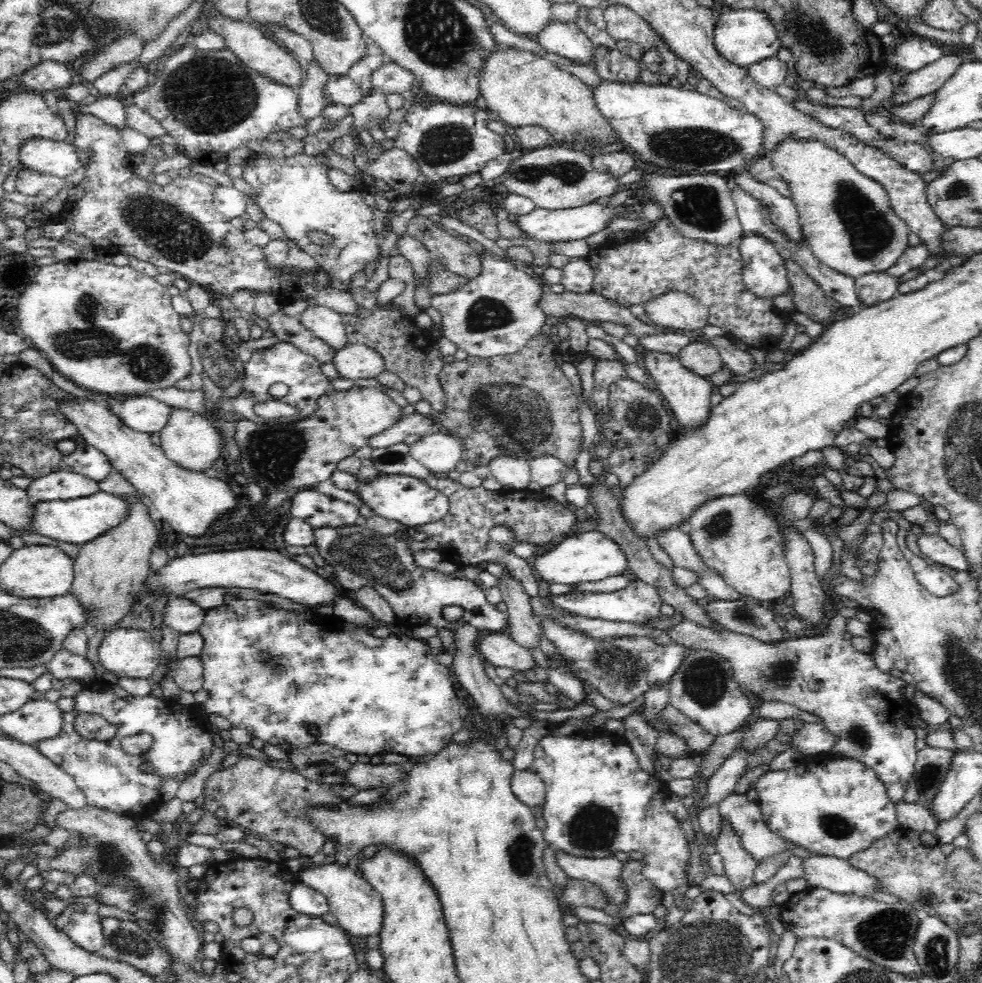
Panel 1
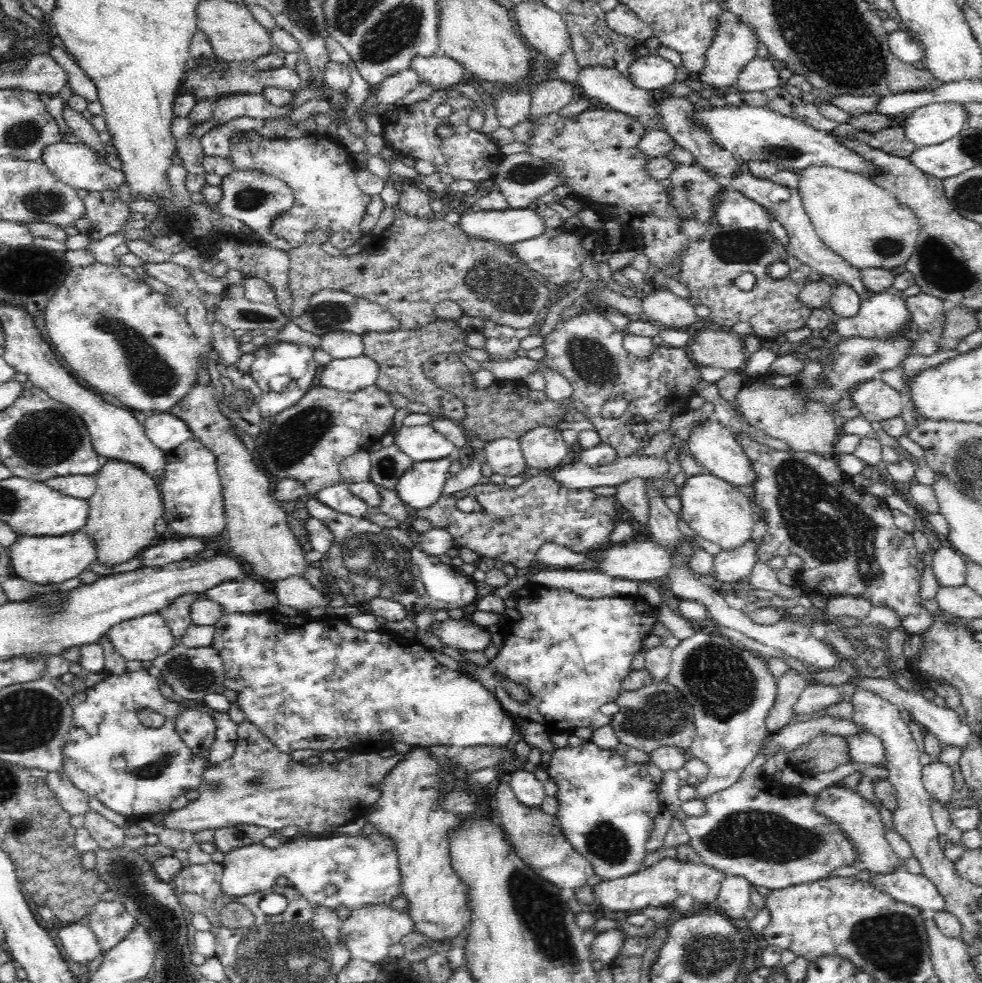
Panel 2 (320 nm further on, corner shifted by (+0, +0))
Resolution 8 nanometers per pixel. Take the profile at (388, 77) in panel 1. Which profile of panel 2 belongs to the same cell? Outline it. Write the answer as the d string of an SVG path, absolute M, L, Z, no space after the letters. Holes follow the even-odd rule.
M446 55L413 58L409 68L414 71L420 84L428 84L434 90L448 88L467 78L465 68Z

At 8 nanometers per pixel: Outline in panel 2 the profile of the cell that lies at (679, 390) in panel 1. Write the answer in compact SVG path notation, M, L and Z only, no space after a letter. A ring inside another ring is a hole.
M700 420L688 431L687 442L691 455L698 465L708 468L710 474L716 476L734 487L753 486L756 475L751 467L749 458L745 455L742 446L736 440L735 431L724 426L718 420Z

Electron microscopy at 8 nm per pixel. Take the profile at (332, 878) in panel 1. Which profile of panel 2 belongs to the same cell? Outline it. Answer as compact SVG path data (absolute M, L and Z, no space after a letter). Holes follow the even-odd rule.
M368 903L356 907L350 912L350 916L343 920L341 926L341 939L346 944L351 958L361 959L365 962L377 965L382 964L387 958L388 949L392 944L400 942L402 936L412 932L413 922L406 913L395 910L388 903Z

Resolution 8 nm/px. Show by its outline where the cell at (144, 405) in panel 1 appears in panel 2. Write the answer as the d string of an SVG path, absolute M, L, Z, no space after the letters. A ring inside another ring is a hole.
M170 411L146 416L143 425L152 444L158 445L164 452L177 447L193 435L188 423Z

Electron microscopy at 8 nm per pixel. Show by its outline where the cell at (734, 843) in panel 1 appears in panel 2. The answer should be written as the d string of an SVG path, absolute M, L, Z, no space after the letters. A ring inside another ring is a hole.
M724 877L715 902L717 908L728 917L744 918L750 902L751 886L751 882L744 877Z

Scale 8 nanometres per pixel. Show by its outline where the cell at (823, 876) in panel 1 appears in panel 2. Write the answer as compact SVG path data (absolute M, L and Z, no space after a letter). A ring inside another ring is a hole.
M904 869L872 873L867 883L898 902L914 905L927 913L944 911L943 896L924 873L912 874Z

